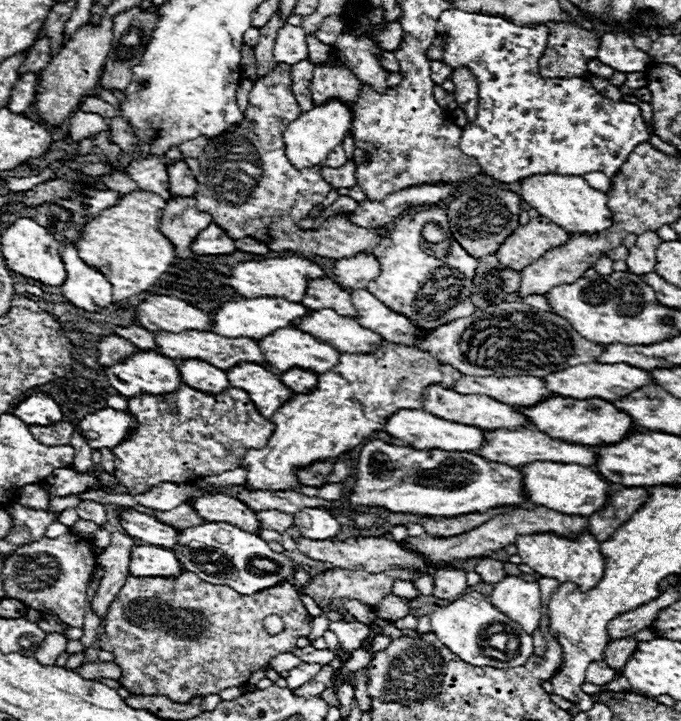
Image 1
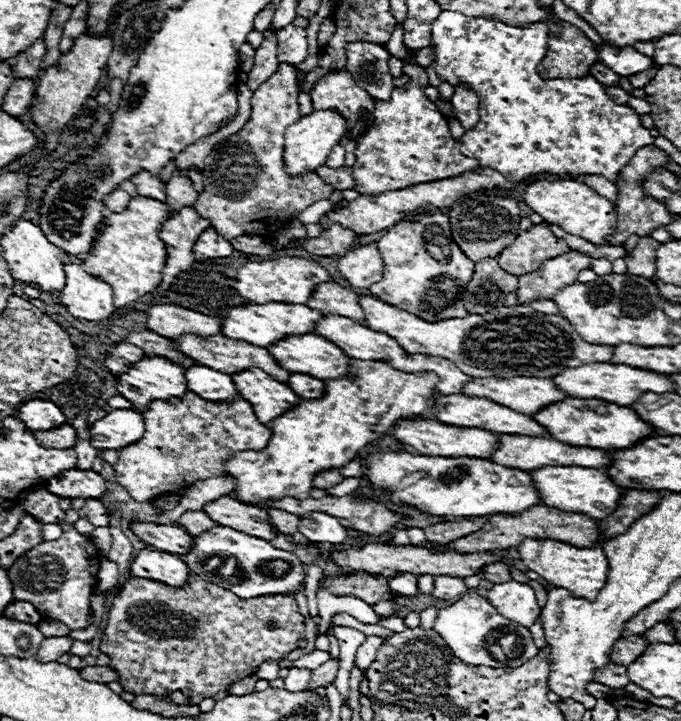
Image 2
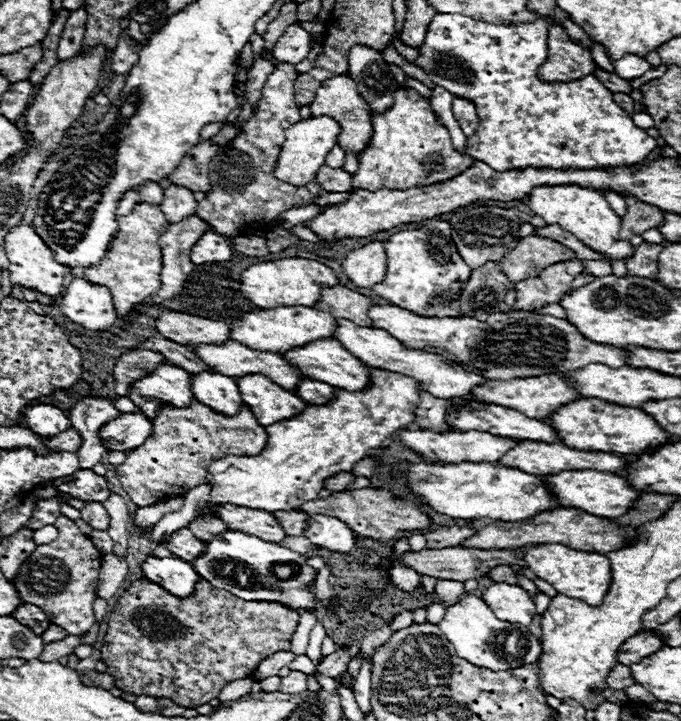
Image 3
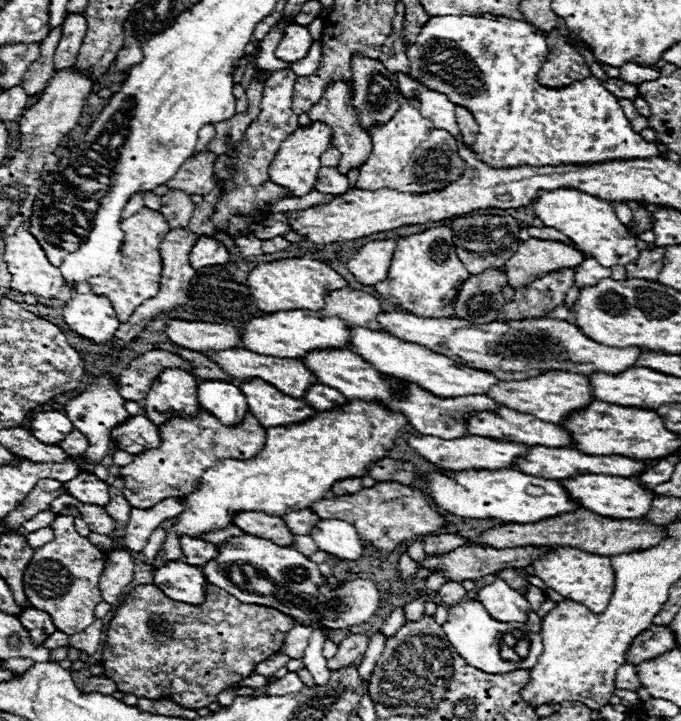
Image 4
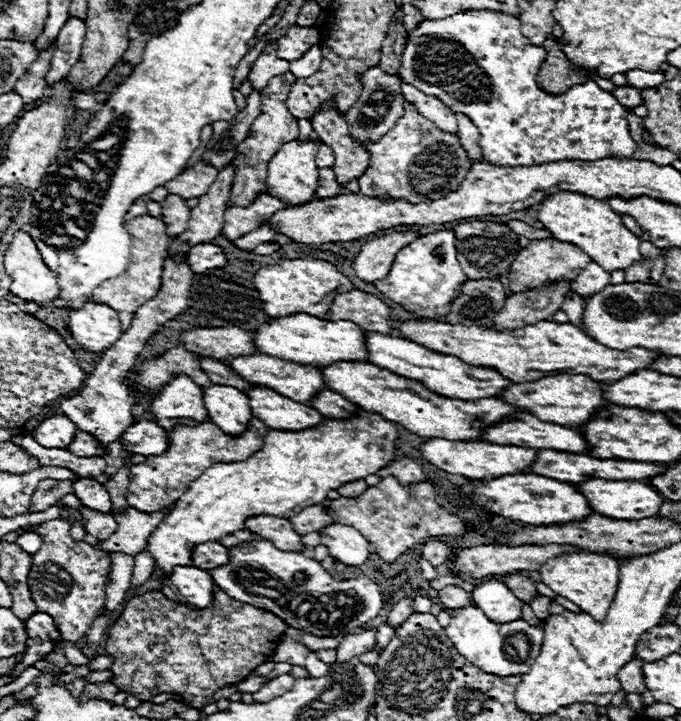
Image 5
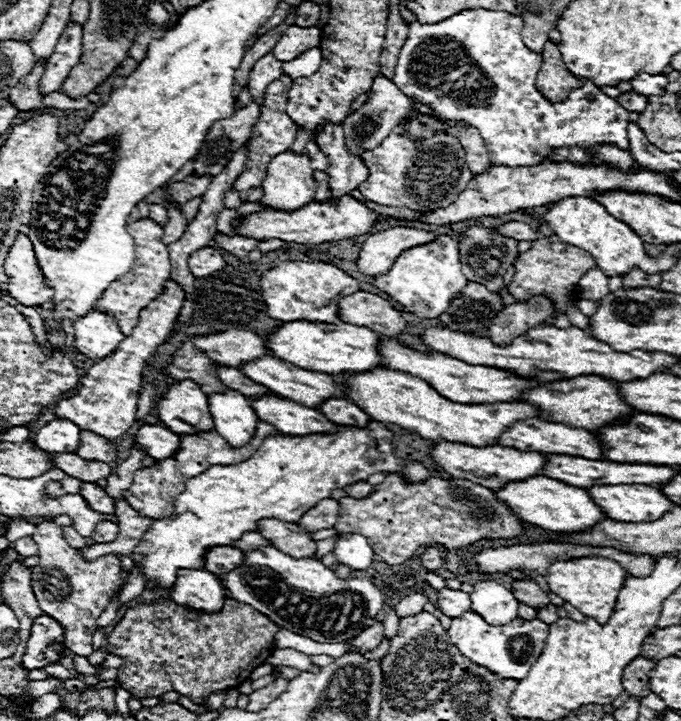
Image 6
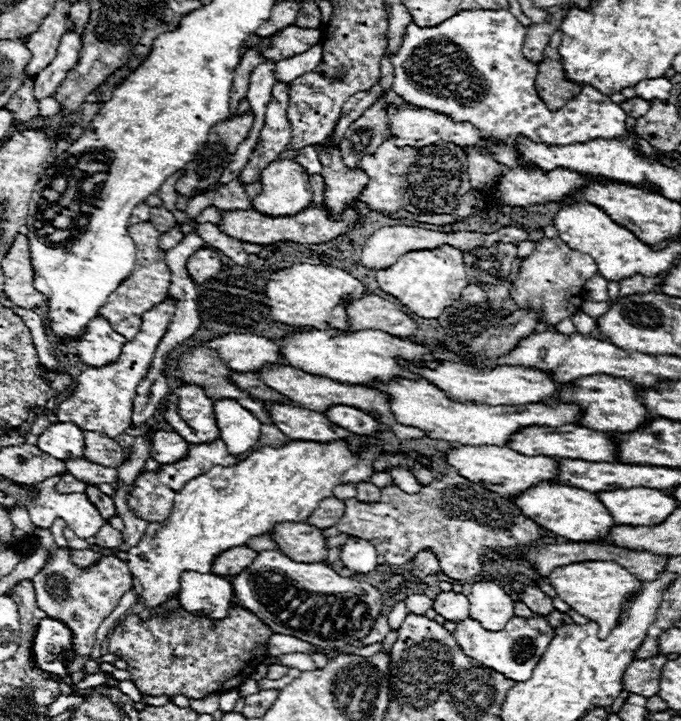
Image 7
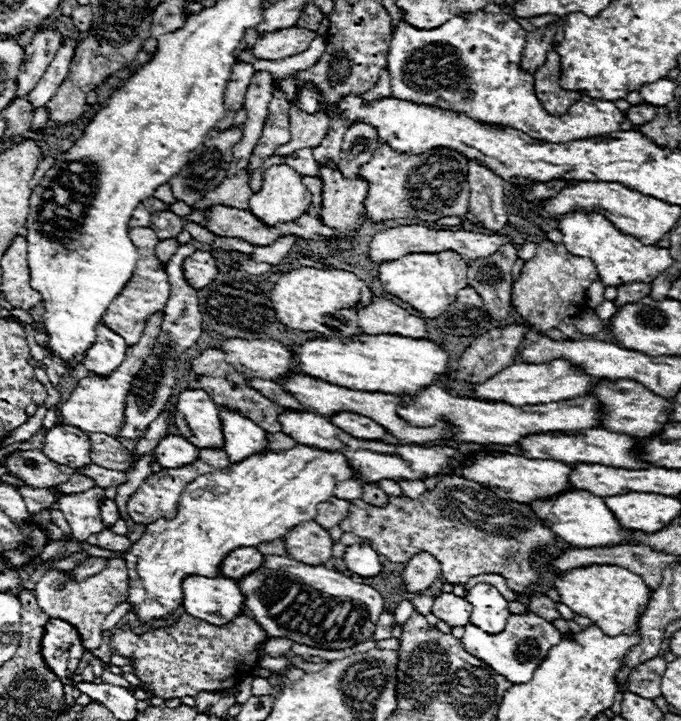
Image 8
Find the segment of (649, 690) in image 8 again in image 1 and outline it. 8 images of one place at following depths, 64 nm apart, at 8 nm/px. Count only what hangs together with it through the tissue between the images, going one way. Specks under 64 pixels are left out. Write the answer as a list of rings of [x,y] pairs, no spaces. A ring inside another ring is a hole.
[[[590,662],[588,670],[586,670],[586,682],[602,686],[602,684],[610,682],[614,674],[616,674],[616,670],[612,670],[606,662]]]

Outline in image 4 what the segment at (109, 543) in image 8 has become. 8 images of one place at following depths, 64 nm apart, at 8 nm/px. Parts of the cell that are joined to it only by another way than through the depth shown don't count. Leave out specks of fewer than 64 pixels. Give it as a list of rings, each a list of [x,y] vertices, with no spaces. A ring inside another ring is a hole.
[[[78,504],[80,510],[80,518],[88,524],[88,528],[96,534],[110,534],[112,532],[112,518],[106,514],[106,510],[102,506],[96,504]]]

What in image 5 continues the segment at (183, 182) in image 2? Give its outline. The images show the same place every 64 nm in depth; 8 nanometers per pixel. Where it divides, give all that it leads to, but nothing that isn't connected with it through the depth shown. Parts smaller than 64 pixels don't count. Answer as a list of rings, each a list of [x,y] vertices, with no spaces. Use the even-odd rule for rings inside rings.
[[[168,194],[162,200],[162,220],[166,224],[168,236],[182,234],[190,220],[190,208],[188,208],[186,200],[178,194]]]

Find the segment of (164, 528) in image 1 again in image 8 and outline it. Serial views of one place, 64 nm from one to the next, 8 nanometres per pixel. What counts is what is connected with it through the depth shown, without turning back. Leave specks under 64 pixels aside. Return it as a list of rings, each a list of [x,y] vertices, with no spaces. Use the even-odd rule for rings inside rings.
[[[240,548],[240,550],[232,550],[232,554],[228,554],[228,558],[224,558],[224,562],[220,564],[220,572],[226,578],[242,578],[244,574],[256,570],[256,566],[262,566],[262,554],[256,548]]]

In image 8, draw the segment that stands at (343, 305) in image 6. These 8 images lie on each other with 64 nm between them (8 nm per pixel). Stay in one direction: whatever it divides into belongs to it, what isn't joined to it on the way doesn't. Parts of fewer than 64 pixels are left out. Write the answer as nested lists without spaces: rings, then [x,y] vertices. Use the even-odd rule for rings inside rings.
[[[372,298],[368,306],[358,306],[358,328],[366,334],[398,334],[406,338],[426,338],[426,326],[422,318],[408,314],[384,298]]]

